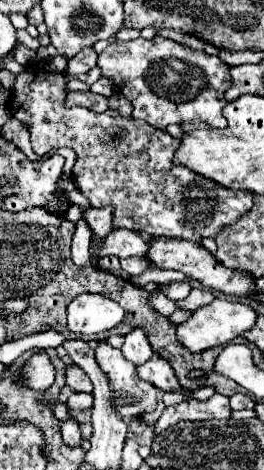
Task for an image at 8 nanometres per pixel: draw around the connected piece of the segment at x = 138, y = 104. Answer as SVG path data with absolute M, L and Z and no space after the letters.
M157 36L153 40L145 38L137 38L131 42L115 40L99 54L97 66L101 68L101 76L113 80L119 94L123 94L131 102L135 120L143 120L159 130L165 130L169 124L181 124L193 120L201 120L215 128L225 128L227 124L223 116L223 106L227 104L227 100L223 94L229 88L229 66L219 56L207 56L205 52L191 50L169 38Z

